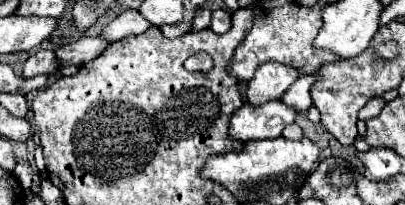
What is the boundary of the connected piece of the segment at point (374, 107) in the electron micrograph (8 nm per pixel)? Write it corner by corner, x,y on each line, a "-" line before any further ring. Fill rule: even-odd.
373,97
371,101
367,101
367,105
359,111
359,119
371,119
371,117
375,117
375,115
379,115
381,113
381,109
383,109
383,105
385,105
385,101
381,99
381,97

